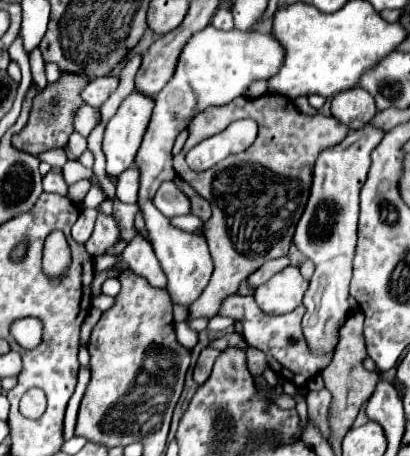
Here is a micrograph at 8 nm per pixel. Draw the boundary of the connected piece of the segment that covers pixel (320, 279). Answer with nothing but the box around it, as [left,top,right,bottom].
[294,126,386,354]

